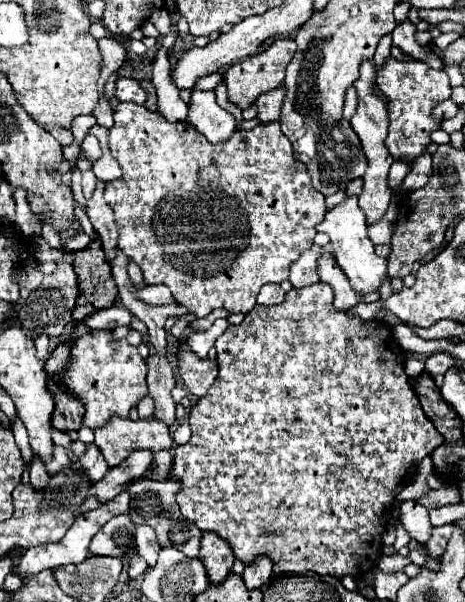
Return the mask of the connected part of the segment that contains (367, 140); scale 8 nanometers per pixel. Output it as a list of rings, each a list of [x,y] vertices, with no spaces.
[[[363,60],[361,66],[359,66],[359,72],[361,72],[359,82],[353,84],[353,88],[357,90],[357,96],[359,96],[359,106],[357,106],[355,116],[351,118],[351,128],[359,136],[365,158],[367,158],[367,172],[363,176],[363,192],[359,196],[359,206],[363,208],[363,212],[367,216],[367,222],[375,224],[377,220],[381,220],[381,216],[385,214],[385,210],[391,202],[391,190],[387,186],[387,174],[389,174],[389,168],[391,168],[393,160],[391,160],[391,154],[387,152],[387,148],[383,144],[385,138],[387,138],[389,116],[387,116],[385,102],[377,94],[373,94],[375,92],[375,62],[373,60]]]

